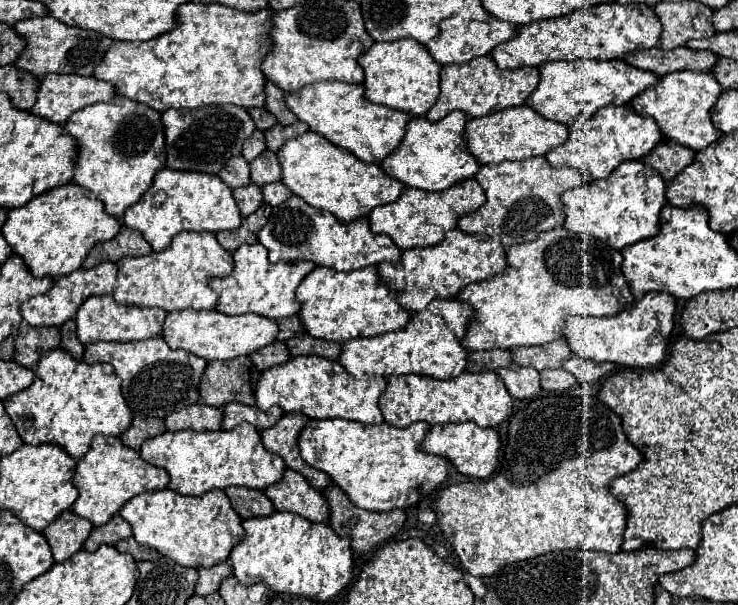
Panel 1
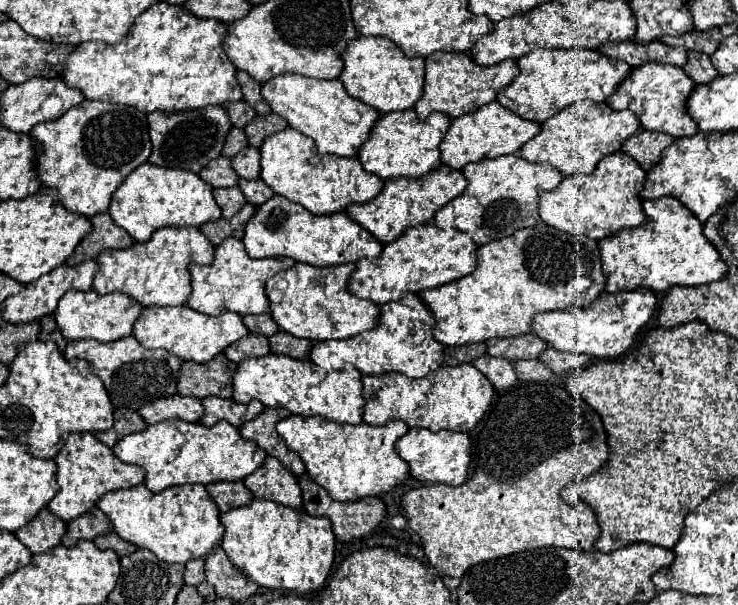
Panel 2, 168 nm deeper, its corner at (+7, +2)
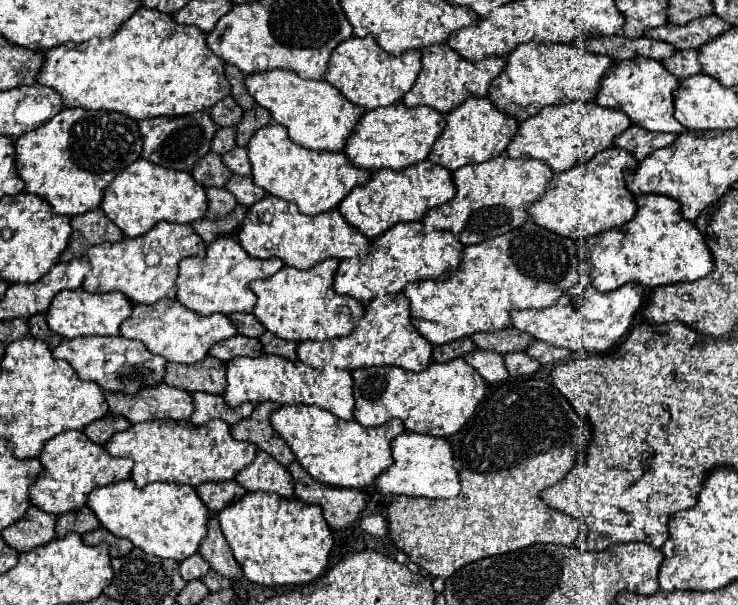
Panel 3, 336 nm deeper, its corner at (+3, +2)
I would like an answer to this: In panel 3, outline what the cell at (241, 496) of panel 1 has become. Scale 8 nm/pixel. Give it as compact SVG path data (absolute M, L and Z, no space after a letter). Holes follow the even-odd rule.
M222 481L222 483L202 483L196 487L196 493L212 513L220 513L226 505L242 499L246 495L246 489L236 481Z

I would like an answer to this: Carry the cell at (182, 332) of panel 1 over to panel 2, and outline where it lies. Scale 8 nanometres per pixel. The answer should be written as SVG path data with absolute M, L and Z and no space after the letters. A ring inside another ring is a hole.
M188 305L180 307L144 307L140 319L134 323L134 337L148 349L166 349L168 353L184 359L206 363L218 353L222 353L228 345L246 337L250 331L244 325L242 317L232 311L222 311L220 315L204 315L200 311L190 309Z

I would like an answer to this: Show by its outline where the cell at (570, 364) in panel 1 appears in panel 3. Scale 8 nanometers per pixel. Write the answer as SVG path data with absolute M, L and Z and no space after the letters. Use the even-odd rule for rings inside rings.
M534 341L532 347L526 349L526 353L530 357L534 357L536 361L540 361L542 365L554 365L554 363L560 363L560 361L566 361L570 351L566 349L558 349L558 347L552 347L548 343L542 343L542 341Z

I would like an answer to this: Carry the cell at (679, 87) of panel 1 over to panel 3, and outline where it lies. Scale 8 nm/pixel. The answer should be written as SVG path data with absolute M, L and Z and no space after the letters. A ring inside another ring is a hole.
M644 59L638 61L618 61L608 69L604 81L600 81L600 93L596 103L602 107L624 111L634 125L640 125L654 133L684 133L686 129L674 119L674 89L680 81L664 69L660 61Z

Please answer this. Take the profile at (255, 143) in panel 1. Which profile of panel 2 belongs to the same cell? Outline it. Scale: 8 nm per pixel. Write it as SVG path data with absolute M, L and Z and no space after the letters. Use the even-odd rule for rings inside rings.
M232 127L232 131L228 133L226 137L226 143L224 143L224 155L226 157L234 157L236 153L240 153L242 149L248 147L248 141L244 137L244 129L238 129L238 127Z

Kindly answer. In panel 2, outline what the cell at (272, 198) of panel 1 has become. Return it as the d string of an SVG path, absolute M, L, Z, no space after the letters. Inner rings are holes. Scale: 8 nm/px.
M240 179L238 187L240 187L240 191L244 193L246 201L252 203L252 205L256 205L256 207L260 207L264 201L268 201L268 199L274 195L274 191L272 191L262 179L256 179L256 181Z

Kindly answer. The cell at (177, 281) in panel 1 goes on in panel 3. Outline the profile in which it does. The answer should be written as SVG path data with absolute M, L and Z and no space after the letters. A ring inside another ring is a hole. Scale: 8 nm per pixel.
M160 221L152 231L136 239L124 237L118 243L102 243L88 249L86 257L92 269L86 273L82 289L88 293L120 291L132 303L156 303L160 299L174 299L178 263L190 255L206 255L206 245L194 233L194 229L190 225Z

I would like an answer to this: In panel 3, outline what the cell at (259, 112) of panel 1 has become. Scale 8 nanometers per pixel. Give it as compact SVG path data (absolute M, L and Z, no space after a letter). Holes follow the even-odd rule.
M228 95L224 97L224 101L218 101L212 109L210 109L210 117L218 127L228 127L228 125L236 125L242 117L242 109L238 107L238 103Z

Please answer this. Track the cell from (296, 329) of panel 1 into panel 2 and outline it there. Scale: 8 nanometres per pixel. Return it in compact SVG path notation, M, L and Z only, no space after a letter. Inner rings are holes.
M264 313L264 315L246 315L242 319L244 319L246 327L250 329L250 333L262 333L266 337L272 337L274 333L280 331L280 327L274 323L270 313Z

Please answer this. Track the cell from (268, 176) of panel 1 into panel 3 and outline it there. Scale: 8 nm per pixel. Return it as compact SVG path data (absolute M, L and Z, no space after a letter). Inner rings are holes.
M234 147L226 155L222 155L224 165L236 173L236 175L250 175L250 161L248 161L248 151L244 147Z

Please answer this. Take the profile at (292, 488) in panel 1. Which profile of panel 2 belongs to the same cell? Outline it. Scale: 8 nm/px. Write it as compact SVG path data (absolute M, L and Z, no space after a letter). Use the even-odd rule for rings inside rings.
M268 457L258 471L244 479L244 485L258 499L270 499L292 509L302 509L298 479L286 471L276 457Z

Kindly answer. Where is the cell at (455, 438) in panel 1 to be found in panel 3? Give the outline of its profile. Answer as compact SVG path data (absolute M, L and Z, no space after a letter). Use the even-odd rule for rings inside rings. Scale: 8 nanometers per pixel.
M404 431L392 439L392 459L394 463L384 475L378 475L374 481L374 489L380 495L410 495L410 497L428 497L428 499L452 499L460 493L458 471L454 469L452 447L446 439L420 435L412 431Z

